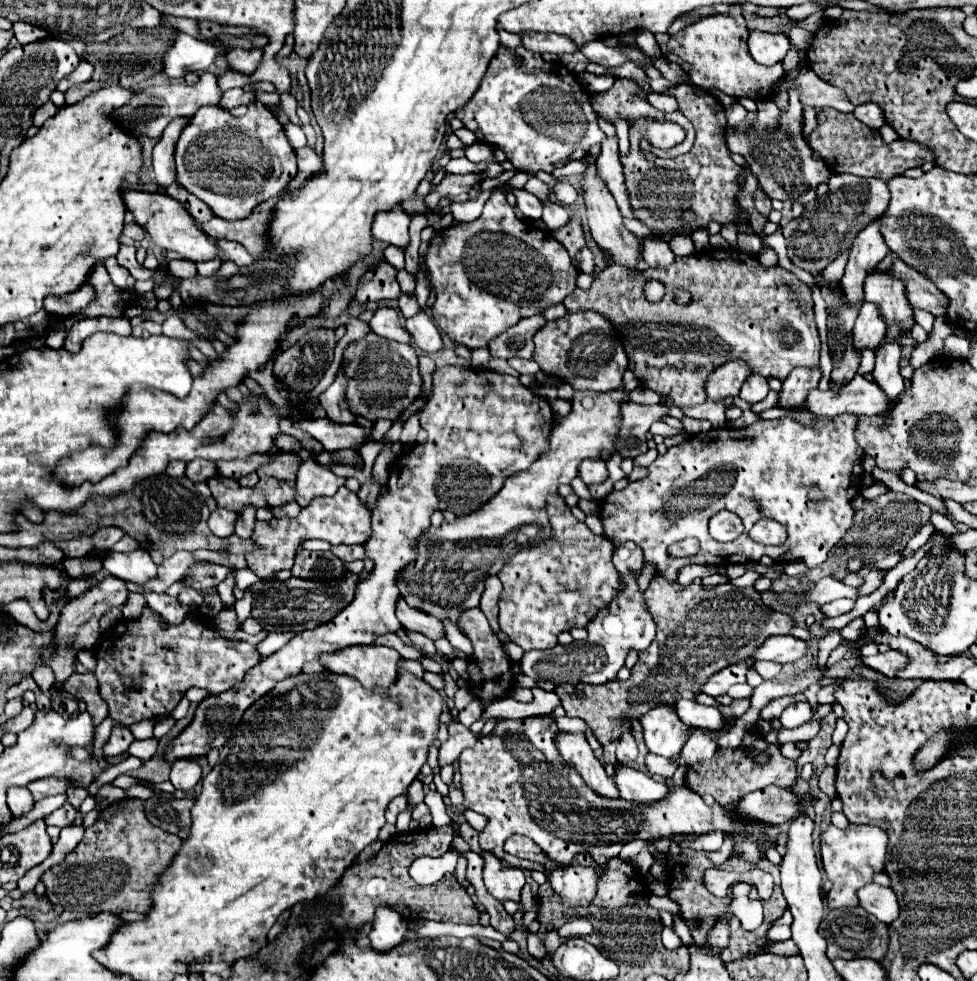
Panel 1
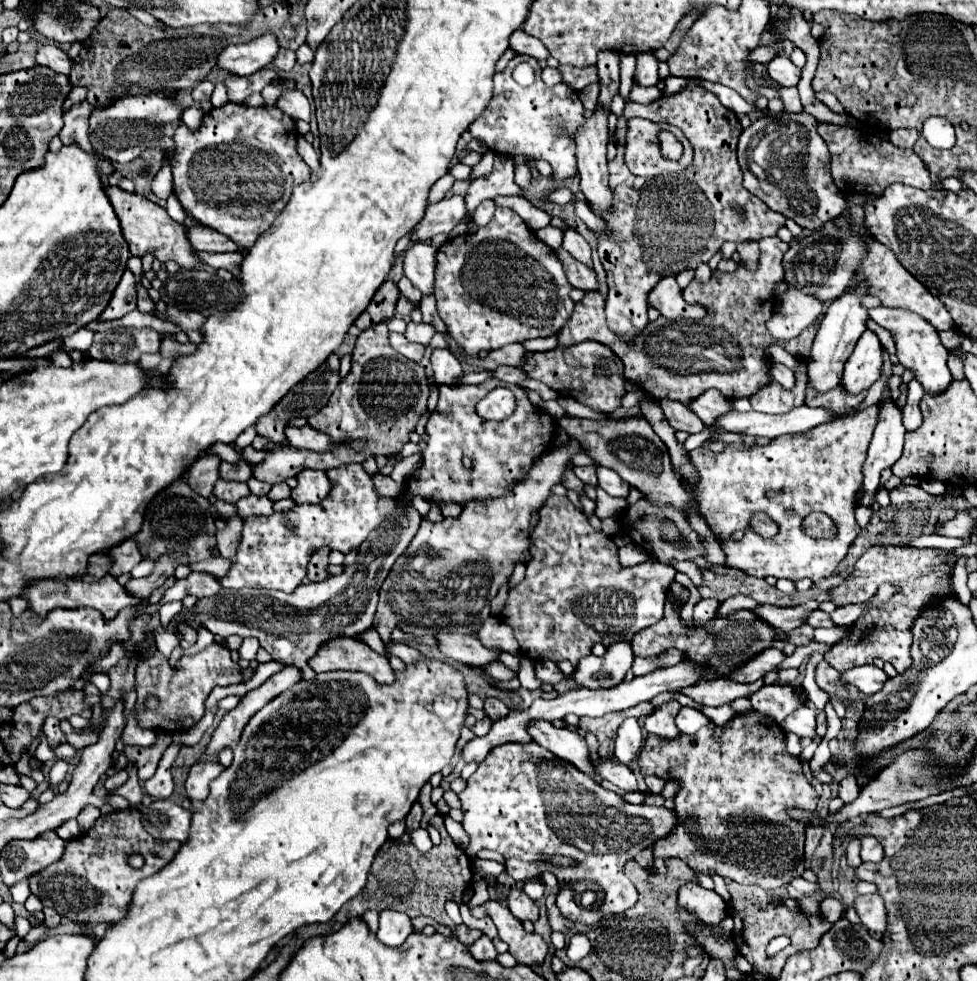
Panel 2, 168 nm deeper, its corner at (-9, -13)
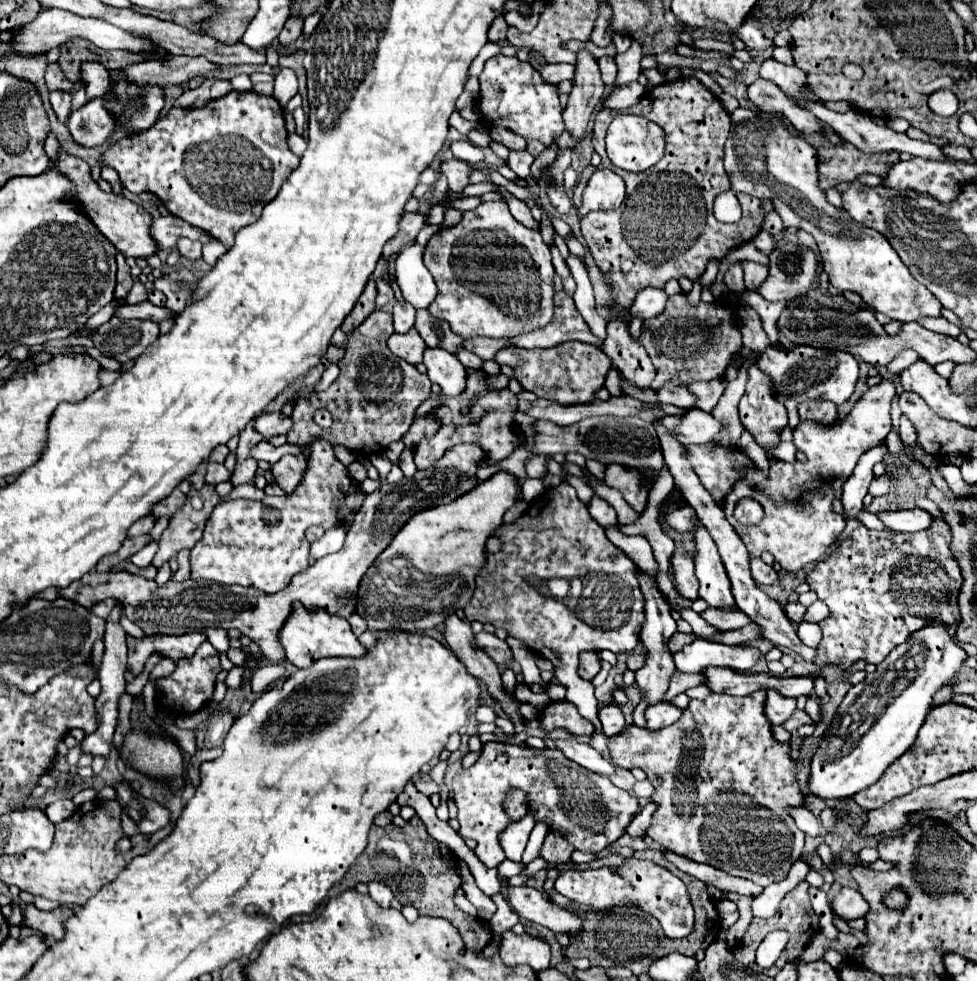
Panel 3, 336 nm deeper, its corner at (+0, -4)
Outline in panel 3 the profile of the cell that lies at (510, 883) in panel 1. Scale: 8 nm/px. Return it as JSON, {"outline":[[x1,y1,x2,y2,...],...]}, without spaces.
{"outline":[[528,886,508,888,506,900,520,918,546,926,552,932,576,934,582,928,582,920,578,916,552,904,548,898,544,900,544,896,534,888,528,888]]}

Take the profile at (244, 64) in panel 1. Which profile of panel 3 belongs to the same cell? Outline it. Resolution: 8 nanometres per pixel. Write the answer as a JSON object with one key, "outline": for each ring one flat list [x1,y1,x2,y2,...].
{"outline":[[206,78,198,88,186,90,174,104,180,108,200,108,210,100,210,86,216,82,216,78]]}

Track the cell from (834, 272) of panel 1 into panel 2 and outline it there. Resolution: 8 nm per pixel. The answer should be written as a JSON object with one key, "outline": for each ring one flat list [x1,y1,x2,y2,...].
{"outline":[[785,289,780,297,767,329,775,341,795,339,805,327,809,327,821,313,821,303,797,289]]}

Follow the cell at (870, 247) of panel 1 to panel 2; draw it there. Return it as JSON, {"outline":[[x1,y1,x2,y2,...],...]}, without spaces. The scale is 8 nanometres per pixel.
{"outline":[[861,283,855,291,845,291,837,301,831,303,825,319,821,321,821,327,817,331,817,337,813,341,811,353,809,353,809,385,815,387,817,391,829,391,833,387,837,387,837,377,841,377,841,365,845,365,845,361,849,359,849,355,853,353,853,345,857,343,857,339,863,335,863,331,867,329,867,309,861,307,861,299,867,295,867,285]]}

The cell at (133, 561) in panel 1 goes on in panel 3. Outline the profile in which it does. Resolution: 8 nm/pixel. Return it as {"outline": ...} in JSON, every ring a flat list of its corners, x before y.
{"outline":[[153,541,143,549,131,556,130,560,138,567,144,568,148,566,158,550,158,542]]}

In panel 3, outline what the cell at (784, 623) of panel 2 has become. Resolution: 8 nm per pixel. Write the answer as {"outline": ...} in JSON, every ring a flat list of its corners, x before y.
{"outline":[[706,608,702,612,702,618,706,622,710,622,712,626,716,626,718,630,734,630,734,628,742,628,746,624,750,624,750,616,744,616,744,612,740,612,740,608]]}

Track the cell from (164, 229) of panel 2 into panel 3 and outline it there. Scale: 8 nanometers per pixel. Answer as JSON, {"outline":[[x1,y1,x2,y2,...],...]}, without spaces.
{"outline":[[60,152,58,160,56,160,56,166,70,180,74,180,74,184,76,184,74,198,80,200,84,212,88,212,88,216,92,218,92,222,100,228,100,232,104,232,104,236,116,246,116,250,120,254,124,254,126,258,130,258,130,256,134,256,134,258,148,258,148,256,152,256,152,254,158,252,156,240,152,240,152,234,150,234,152,214,146,208,142,208,140,204,132,202,124,194,118,196,114,192,100,190,100,186,96,184,96,180,90,174,90,166,82,158,76,158,76,156,70,156,70,154]]}

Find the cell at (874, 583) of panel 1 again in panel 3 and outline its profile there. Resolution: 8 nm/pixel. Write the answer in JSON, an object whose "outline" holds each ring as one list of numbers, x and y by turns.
{"outline":[[816,600,814,604,810,604,810,606,808,606,804,620,808,620,808,622,822,622,822,620,824,620,824,618,828,618,828,616,830,616,828,606,826,606,822,600]]}

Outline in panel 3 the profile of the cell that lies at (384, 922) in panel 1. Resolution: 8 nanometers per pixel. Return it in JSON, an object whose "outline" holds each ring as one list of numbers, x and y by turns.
{"outline":[[370,882,370,898,380,906,380,908,390,908,392,902,392,890,380,882]]}

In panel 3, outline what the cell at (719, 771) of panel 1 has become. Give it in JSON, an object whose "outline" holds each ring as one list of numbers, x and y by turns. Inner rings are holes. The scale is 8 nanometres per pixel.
{"outline":[[762,690,742,698,710,694,706,700,690,700,682,718,672,726,648,730,632,724,608,742,616,766,628,770,642,768,654,784,652,800,658,808,646,830,652,840,678,856,752,880,762,888,784,880,804,848,804,832,788,812,790,808,804,806,804,794,796,778,796,760,790,756,790,744,774,738,772,724,764,716,764,700,766,694],[750,814,760,814,760,822,736,822,738,816]]}

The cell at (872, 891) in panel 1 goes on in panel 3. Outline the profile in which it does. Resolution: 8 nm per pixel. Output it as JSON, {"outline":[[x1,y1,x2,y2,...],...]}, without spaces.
{"outline":[[842,888,840,894,834,898,832,902,834,912,844,918,844,920,852,920,852,918,864,918,868,912,868,902,864,900,864,896,860,896,858,890,854,888]]}

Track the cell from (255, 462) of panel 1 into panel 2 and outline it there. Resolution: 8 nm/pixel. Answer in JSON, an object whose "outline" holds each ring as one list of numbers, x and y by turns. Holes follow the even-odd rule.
{"outline":[[385,321,373,325,357,337,349,375,333,391,329,403,307,419,313,429,329,435,331,447,325,453,295,451,295,447,273,447,261,463,253,465,253,475,259,481,275,485,295,477,305,467,327,471,343,463,363,463,367,457,395,457,401,453,403,445,409,443,409,433,415,431,419,417,427,411,427,399,429,385,425,371,391,349],[359,439,365,441,365,447,353,449,351,443]]}

